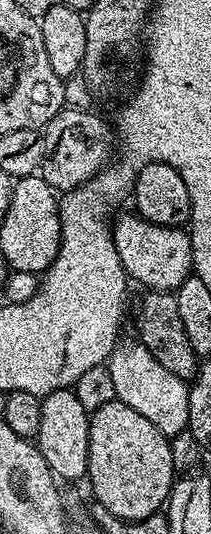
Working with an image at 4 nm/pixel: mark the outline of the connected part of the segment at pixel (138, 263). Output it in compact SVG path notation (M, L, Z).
M129 211L111 222L114 247L118 251L118 259L124 272L133 282L156 293L175 293L177 287L192 272L192 238L184 227L156 225L145 217Z

